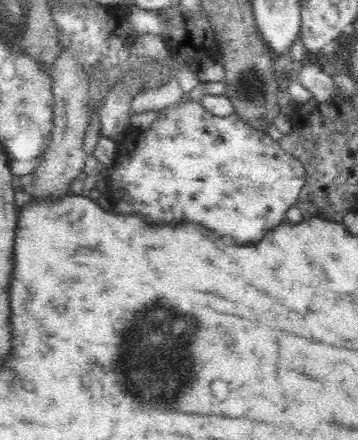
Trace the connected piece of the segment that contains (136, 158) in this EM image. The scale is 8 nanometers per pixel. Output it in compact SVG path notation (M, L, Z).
M181 101L178 105L168 106L163 110L159 120L148 129L142 131L138 138L125 138L125 142L121 145L125 146L125 160L118 160L109 171L109 194L115 200L115 211L118 212L141 212L145 216L149 216L149 220L153 222L161 222L161 220L169 220L169 222L181 222L181 220L197 220L205 226L209 226L211 230L215 230L219 236L231 236L235 242L239 244L251 244L253 240L261 240L261 236L265 236L265 232L269 228L275 228L277 224L281 224L286 220L286 212L298 201L300 192L304 188L305 171L302 167L303 162L297 155L287 153L279 142L271 139L264 129L257 129L246 120L243 120L237 113L233 112L227 116L213 116L205 111L199 101L189 102Z

